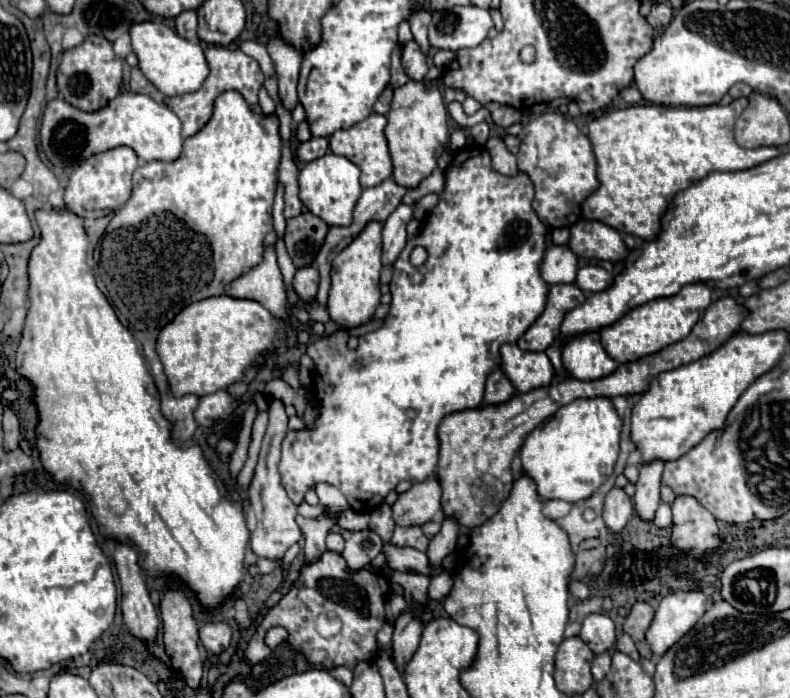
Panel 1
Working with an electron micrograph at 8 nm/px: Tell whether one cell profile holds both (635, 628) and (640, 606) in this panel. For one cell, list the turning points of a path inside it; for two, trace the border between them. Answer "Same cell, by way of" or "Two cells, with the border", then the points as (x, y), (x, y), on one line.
Same cell, by way of (636, 617)

